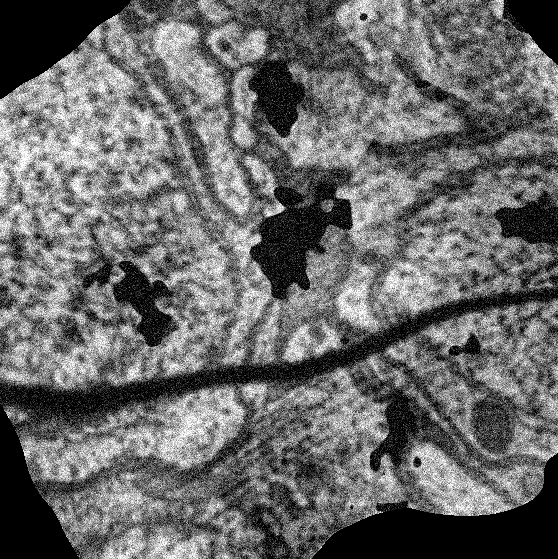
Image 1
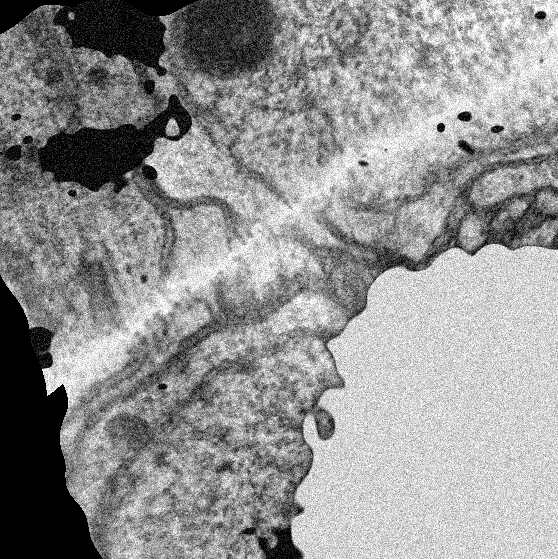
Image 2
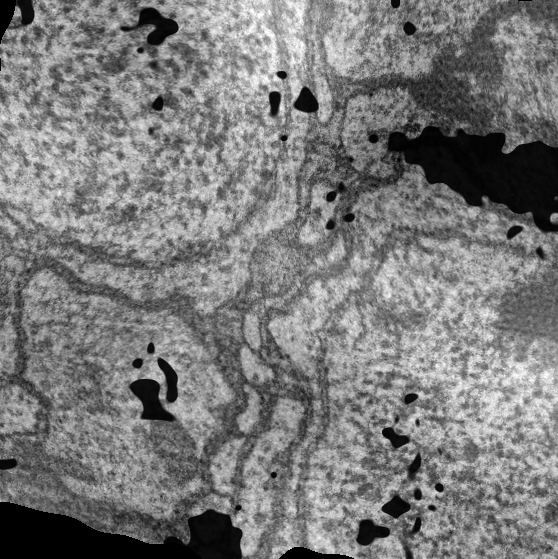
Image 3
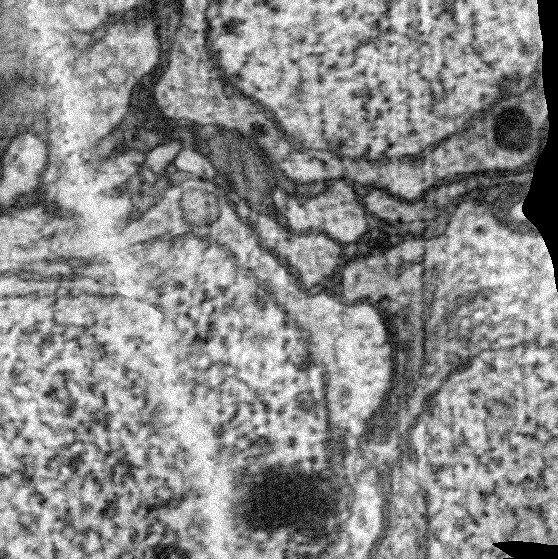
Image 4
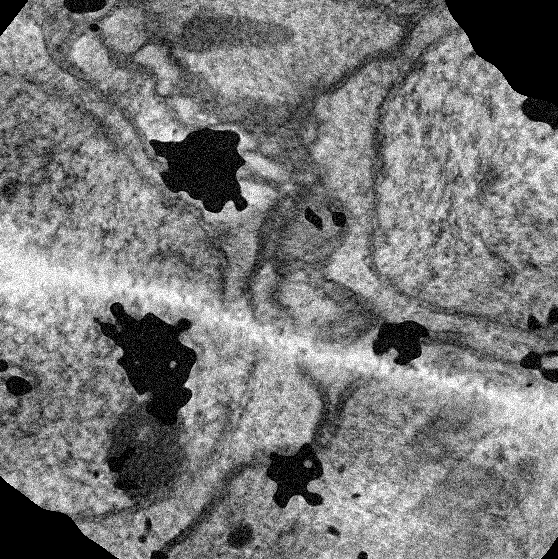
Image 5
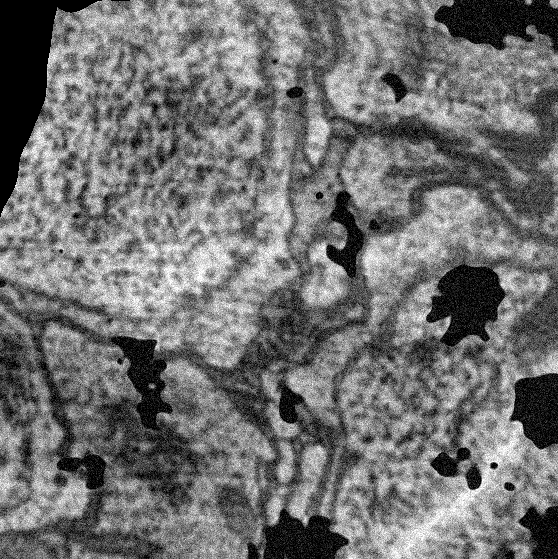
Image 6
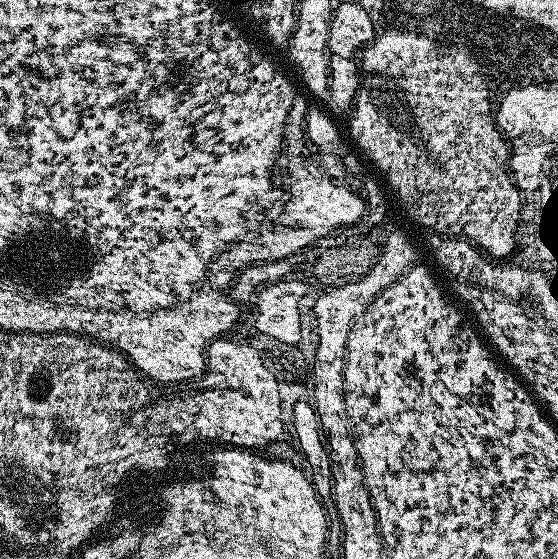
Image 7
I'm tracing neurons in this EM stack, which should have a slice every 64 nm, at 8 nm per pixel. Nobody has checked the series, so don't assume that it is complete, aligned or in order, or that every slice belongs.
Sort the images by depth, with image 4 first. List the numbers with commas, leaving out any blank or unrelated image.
4, 1, 2, 5, 7, 3, 6

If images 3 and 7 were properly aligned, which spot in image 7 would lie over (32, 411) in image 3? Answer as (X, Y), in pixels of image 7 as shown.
(509, 112)

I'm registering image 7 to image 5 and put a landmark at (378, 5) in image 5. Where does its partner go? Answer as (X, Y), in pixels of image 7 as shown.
(516, 212)

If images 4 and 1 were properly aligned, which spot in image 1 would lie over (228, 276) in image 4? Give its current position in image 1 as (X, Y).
(218, 321)

